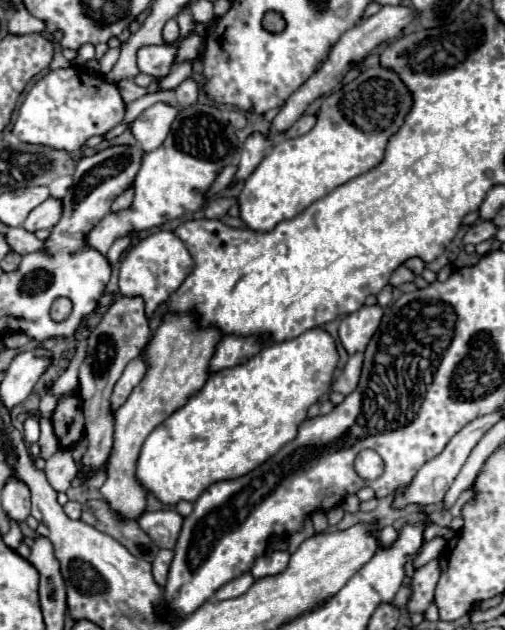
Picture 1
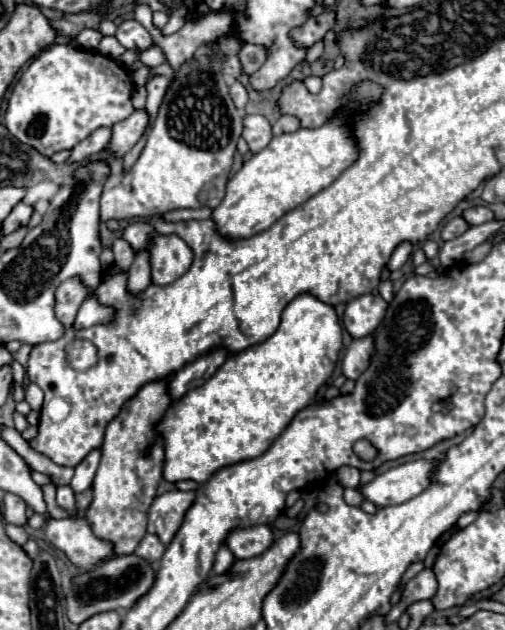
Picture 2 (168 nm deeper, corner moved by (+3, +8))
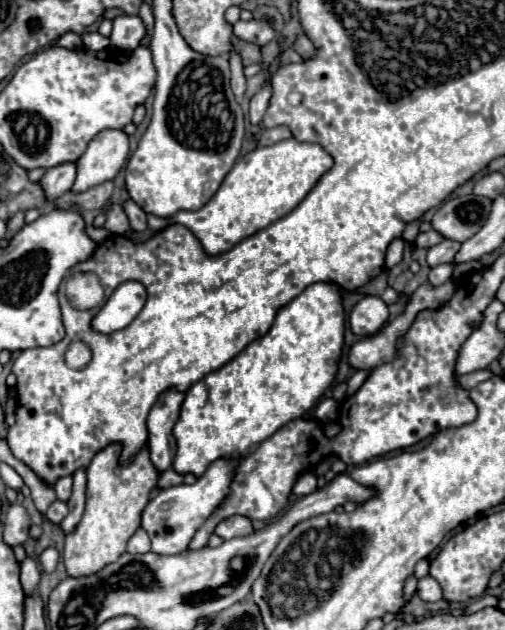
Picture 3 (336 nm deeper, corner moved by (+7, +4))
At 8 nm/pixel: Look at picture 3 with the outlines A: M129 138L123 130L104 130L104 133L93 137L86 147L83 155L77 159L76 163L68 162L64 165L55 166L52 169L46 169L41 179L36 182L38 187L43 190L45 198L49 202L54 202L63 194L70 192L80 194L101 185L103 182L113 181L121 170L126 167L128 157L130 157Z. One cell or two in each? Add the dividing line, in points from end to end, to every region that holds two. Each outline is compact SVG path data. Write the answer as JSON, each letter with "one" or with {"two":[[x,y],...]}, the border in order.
{"A":{"two":[[75,163],[76,173],[69,187],[70,191]]}}

